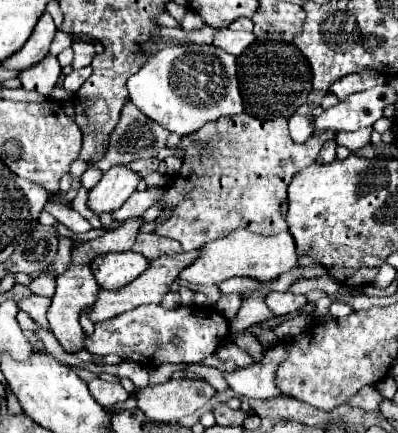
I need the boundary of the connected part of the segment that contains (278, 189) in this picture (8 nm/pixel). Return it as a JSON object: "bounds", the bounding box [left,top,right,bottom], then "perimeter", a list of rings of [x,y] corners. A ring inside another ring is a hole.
{"bounds":[112,114,336,252],"perimeter":[[[250,114],[234,116],[234,120],[216,120],[206,126],[202,126],[198,132],[190,136],[182,136],[180,148],[186,150],[182,170],[178,176],[172,180],[172,186],[160,188],[160,190],[144,190],[144,192],[134,192],[122,208],[112,212],[114,222],[124,222],[126,218],[138,216],[146,212],[154,202],[164,202],[164,210],[172,210],[172,218],[166,220],[164,224],[156,226],[156,234],[174,238],[182,244],[184,252],[198,250],[202,244],[222,238],[234,228],[246,228],[256,234],[278,234],[286,232],[286,210],[288,210],[288,200],[286,200],[286,188],[296,172],[302,168],[310,166],[316,162],[322,144],[330,138],[334,138],[336,132],[314,132],[306,144],[294,144],[288,136],[288,122],[286,118],[274,118],[274,120],[260,120]]]}

